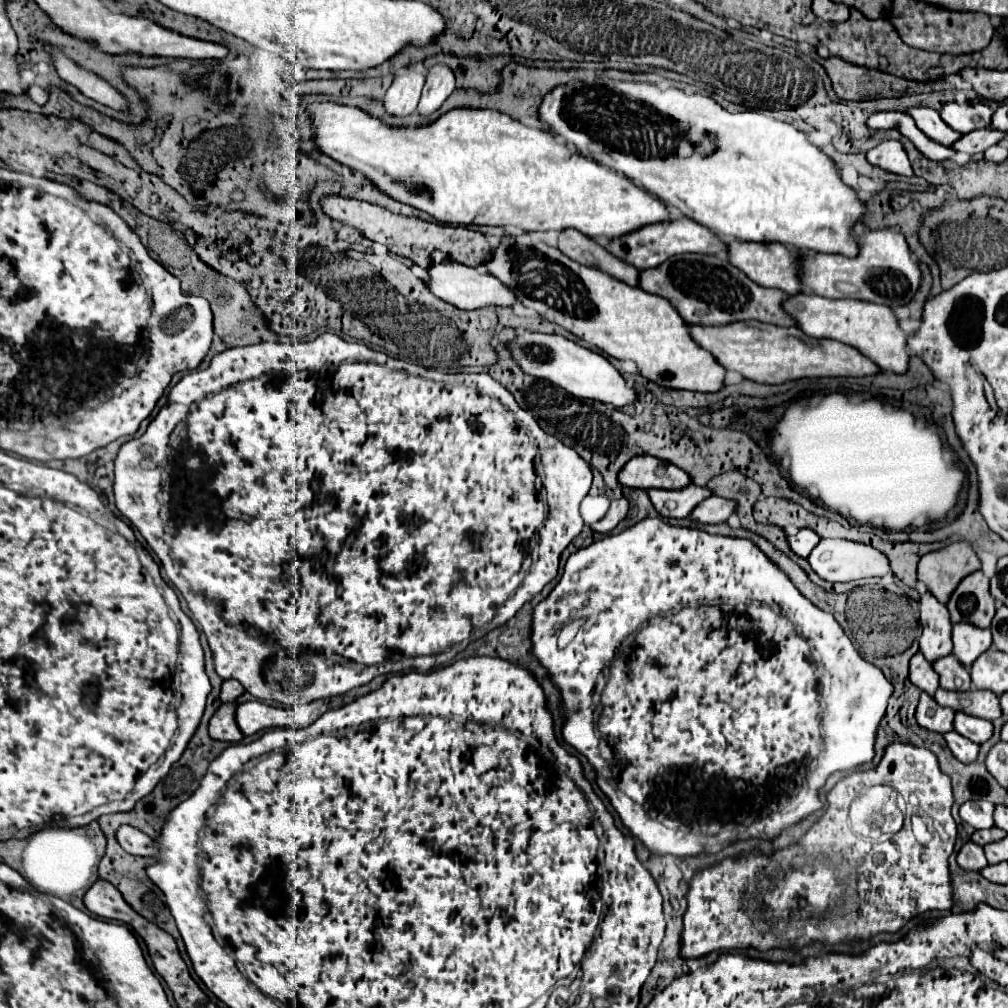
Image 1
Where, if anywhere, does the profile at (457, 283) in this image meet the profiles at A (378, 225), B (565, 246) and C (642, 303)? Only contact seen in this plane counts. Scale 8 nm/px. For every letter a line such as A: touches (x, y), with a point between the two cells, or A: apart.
A: touches (466, 264)
B: apart
C: touches (501, 282)

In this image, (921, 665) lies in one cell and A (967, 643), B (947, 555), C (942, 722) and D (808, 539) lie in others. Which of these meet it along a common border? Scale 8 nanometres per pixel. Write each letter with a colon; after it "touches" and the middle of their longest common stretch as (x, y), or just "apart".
A: apart
B: apart
C: touches (927, 693)
D: apart

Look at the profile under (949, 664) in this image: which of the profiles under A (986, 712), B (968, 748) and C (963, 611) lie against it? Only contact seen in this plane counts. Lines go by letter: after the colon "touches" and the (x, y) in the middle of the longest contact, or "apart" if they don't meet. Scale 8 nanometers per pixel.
A: touches (955, 690)
B: apart
C: apart

